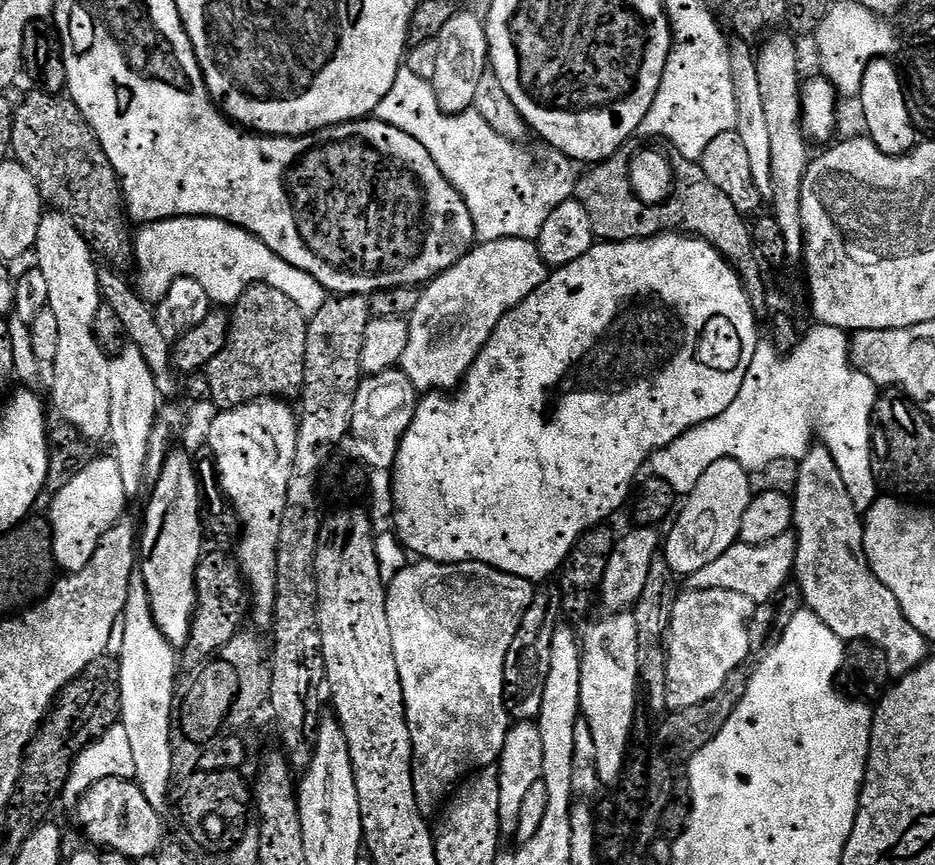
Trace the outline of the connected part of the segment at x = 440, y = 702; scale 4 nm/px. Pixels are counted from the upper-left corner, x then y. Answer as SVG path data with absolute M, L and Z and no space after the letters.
M423 558L409 563L386 584L388 597L386 598L386 619L390 621L390 642L394 646L394 658L398 662L398 678L402 682L402 694L406 706L406 718L410 726L412 739L412 777L414 778L414 798L418 802L418 810L426 818L437 815L438 809L449 799L450 793L457 787L458 782L481 768L491 768L497 763L506 746L510 717L504 705L504 671L506 670L506 654L510 651L511 642L518 634L522 620L530 609L535 598L536 588L533 581L518 578L514 574L506 574L489 564L467 560L461 564L439 564L433 560Z

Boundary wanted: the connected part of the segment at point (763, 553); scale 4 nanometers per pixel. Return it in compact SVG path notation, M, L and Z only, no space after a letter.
M787 531L765 544L737 542L726 550L726 554L722 554L722 558L714 558L710 566L702 566L702 570L687 577L686 584L691 590L721 588L734 590L734 594L746 594L746 598L757 602L771 601L793 579L795 567L796 538L791 531Z

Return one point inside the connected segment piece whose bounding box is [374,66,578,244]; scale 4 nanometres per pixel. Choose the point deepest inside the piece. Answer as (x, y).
(496, 177)

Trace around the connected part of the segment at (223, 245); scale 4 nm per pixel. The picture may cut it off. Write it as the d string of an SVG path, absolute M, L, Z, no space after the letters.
M178 216L174 220L160 220L156 224L143 225L134 236L134 269L136 268L135 287L140 296L148 302L163 301L168 295L170 286L178 278L194 278L202 282L208 291L213 305L232 306L250 284L269 284L274 290L282 290L302 310L302 314L311 317L322 310L330 298L329 292L310 274L290 266L278 254L274 254L256 236L251 236L245 228L227 224L224 220L214 220L206 216Z

